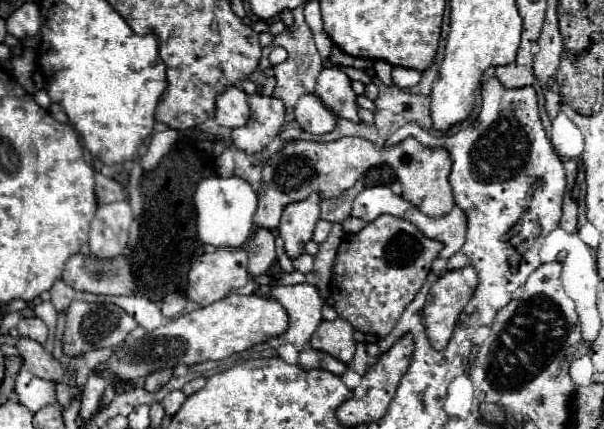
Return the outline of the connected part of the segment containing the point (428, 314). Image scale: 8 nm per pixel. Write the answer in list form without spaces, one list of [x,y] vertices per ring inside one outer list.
[[[463,267],[463,269],[457,269],[457,271],[447,271],[443,277],[439,277],[433,283],[433,287],[429,289],[425,307],[423,307],[423,325],[425,325],[425,333],[427,333],[427,339],[429,339],[433,349],[441,351],[441,349],[447,347],[449,337],[453,333],[453,327],[455,327],[463,307],[471,299],[475,287],[477,287],[477,273],[475,273],[473,267]]]

